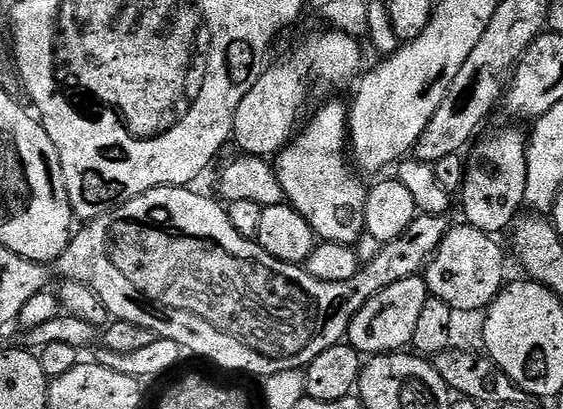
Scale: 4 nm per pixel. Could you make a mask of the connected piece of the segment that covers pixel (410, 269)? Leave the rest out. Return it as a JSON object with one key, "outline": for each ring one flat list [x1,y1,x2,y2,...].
{"outline":[[189,186,157,187,140,197,130,199,121,207,116,207,108,212,107,215,101,215,99,219,89,220,88,225,83,226,86,228,79,235,77,232,71,238,70,243,66,246,66,252,56,261,56,268,58,267,59,273,63,275,61,277,63,280,88,285,88,289,95,291,100,297,100,301,108,309,108,313,115,320,123,319,132,325,144,325,144,329,152,329,157,338,176,341,176,345,180,345,189,354,191,351,192,354,199,355,200,358,207,359,208,362,215,363,216,366,223,367,226,371,247,371,250,375,262,375,261,377,269,377,281,371,306,369,313,359,319,357,326,349,331,349,332,346,343,342,350,330,350,322,354,320,356,313,360,313,362,306,373,295,380,293,380,289,388,289,388,285,396,285,396,281,404,281,408,277,418,275,430,262,430,258,436,254,440,241,444,241,448,230,447,216,419,213,412,221,412,225,408,225,408,229,404,229,404,233,400,233,400,237,396,237,396,241,388,241,384,244,378,257,370,263,362,263,359,266,356,277,339,283,316,281,316,277,307,273,305,266,280,261,276,257,264,253,262,246,255,240,240,237,240,233,236,233,236,229,232,229,229,210,217,198,209,199,206,195,197,195,196,192,190,190,194,189]]}

